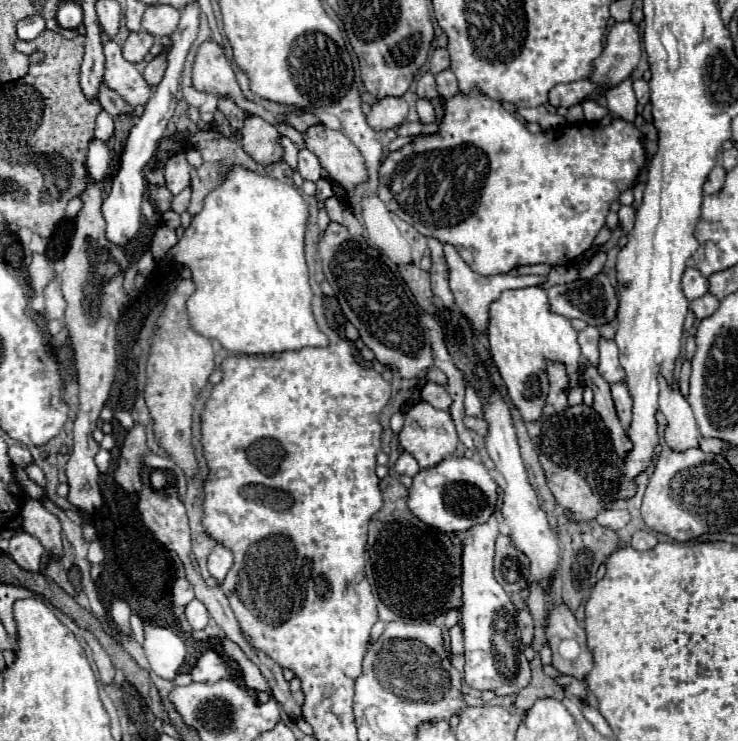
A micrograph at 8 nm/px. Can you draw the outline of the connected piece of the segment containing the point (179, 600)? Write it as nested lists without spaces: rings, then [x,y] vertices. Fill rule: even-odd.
[[[185,578],[175,580],[175,584],[171,588],[171,600],[173,600],[173,606],[175,608],[183,608],[189,602],[189,598],[195,598],[193,592],[191,592],[191,588],[193,586]]]

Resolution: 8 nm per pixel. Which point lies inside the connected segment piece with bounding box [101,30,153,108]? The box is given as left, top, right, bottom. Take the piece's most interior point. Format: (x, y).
(121, 76)

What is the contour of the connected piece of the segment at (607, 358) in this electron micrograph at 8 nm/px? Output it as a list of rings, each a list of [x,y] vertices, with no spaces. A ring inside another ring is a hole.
[[[603,336],[599,340],[599,366],[597,366],[597,370],[601,372],[601,376],[609,384],[625,380],[625,370],[621,368],[619,358],[617,358],[617,344],[613,340],[603,338]]]

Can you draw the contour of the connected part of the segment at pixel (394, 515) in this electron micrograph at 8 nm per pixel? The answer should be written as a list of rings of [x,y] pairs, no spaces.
[[[385,476],[379,482],[383,492],[383,508],[369,522],[369,544],[367,552],[373,564],[375,586],[381,602],[393,610],[399,618],[411,620],[433,620],[435,616],[447,614],[449,610],[461,608],[461,540],[457,534],[443,534],[413,516],[407,508],[407,488],[393,476]]]

